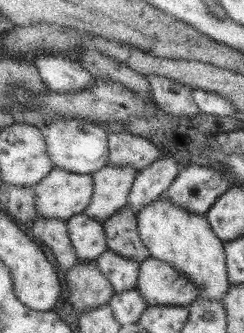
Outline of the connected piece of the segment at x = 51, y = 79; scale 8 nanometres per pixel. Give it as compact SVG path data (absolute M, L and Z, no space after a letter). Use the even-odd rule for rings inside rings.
M40 51L34 64L46 86L54 92L80 92L96 84L92 73L60 52Z

